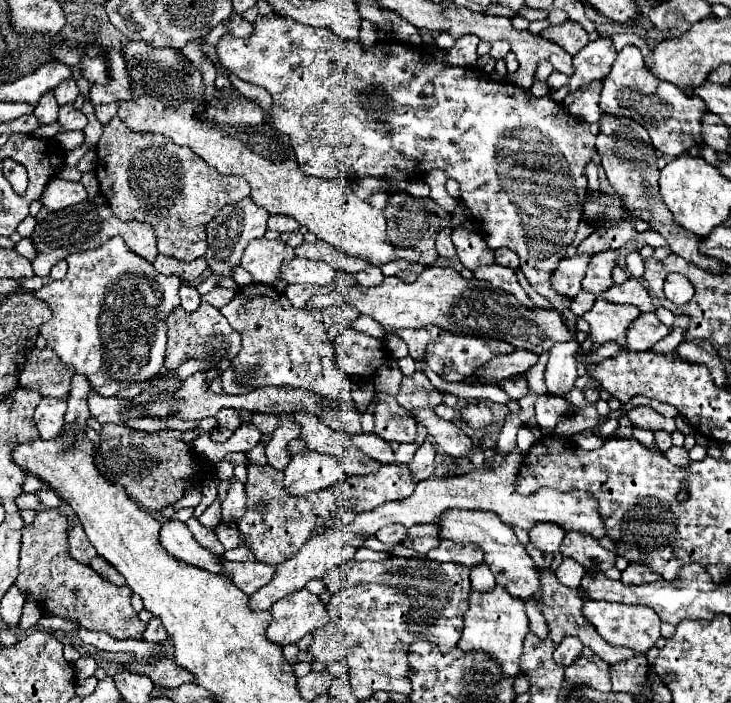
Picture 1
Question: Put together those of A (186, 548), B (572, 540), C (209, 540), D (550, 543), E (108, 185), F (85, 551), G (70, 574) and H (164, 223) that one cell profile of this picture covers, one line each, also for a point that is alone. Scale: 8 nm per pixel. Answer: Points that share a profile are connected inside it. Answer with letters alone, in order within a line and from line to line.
A
B
C
D
E H
F
G

